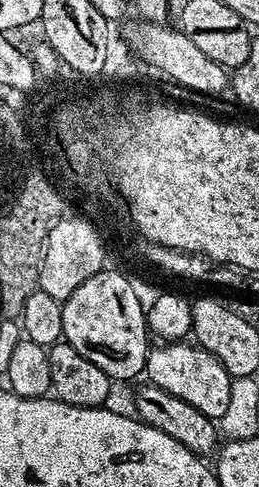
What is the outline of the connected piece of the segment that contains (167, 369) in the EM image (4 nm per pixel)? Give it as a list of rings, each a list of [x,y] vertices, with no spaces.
[[[192,343],[171,344],[164,351],[149,352],[148,370],[149,382],[176,396],[194,409],[206,416],[212,422],[219,423],[226,417],[230,409],[233,378],[220,361],[209,351]]]

